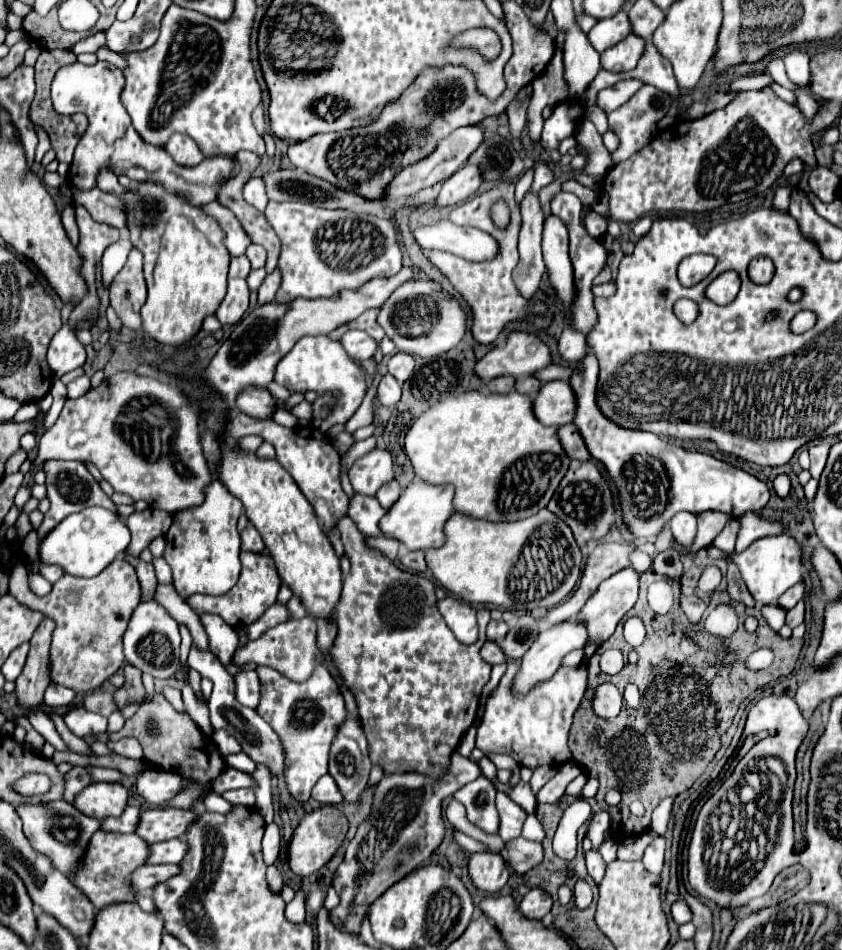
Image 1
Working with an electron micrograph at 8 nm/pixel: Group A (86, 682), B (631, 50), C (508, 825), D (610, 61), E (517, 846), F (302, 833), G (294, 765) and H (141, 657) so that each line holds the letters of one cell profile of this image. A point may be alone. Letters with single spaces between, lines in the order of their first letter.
A
B D
C
E
F
G
H

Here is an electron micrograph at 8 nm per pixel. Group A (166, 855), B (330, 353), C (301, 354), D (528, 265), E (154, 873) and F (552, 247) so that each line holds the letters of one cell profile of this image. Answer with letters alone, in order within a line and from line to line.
A
B C
D
E
F

